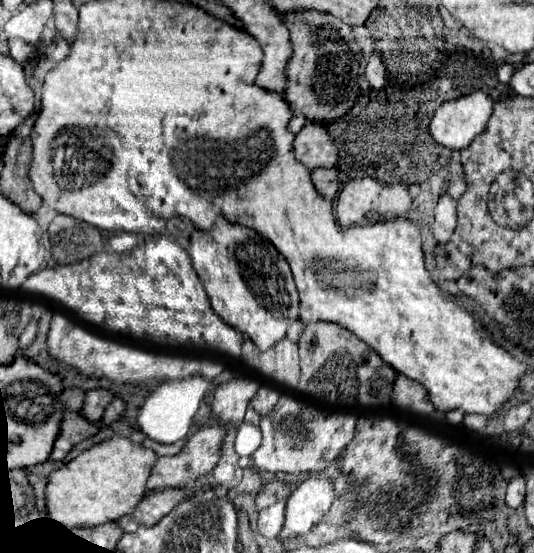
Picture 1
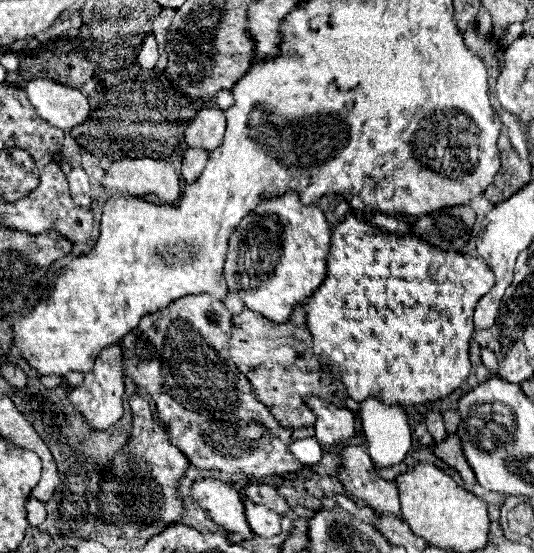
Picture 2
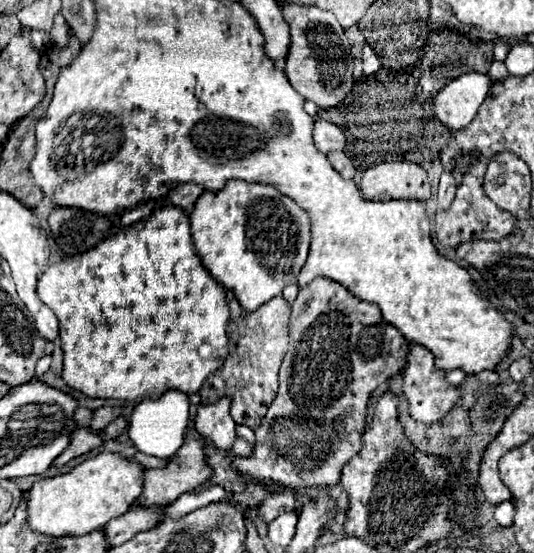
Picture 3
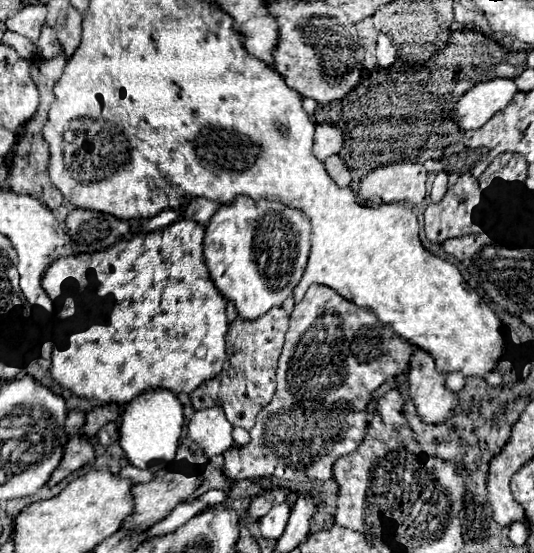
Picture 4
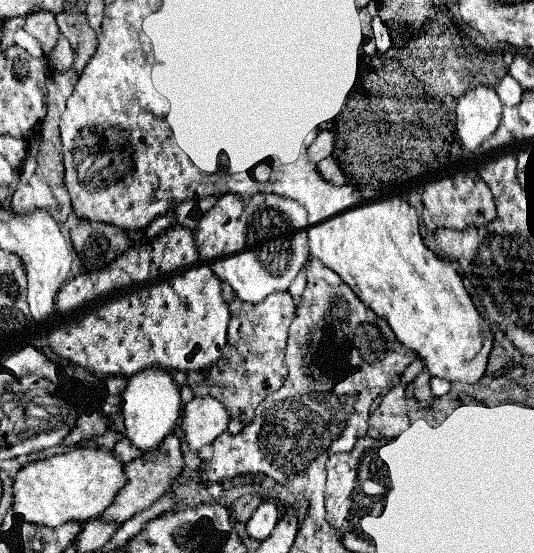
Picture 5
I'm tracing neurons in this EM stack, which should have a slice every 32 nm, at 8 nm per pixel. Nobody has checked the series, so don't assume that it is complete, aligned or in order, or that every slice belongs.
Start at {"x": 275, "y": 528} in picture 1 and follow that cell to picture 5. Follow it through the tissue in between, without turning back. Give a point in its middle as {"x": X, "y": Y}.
{"x": 260, "y": 528}

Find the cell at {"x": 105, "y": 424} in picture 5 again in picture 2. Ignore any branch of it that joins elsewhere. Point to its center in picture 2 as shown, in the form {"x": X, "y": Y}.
{"x": 451, "y": 452}

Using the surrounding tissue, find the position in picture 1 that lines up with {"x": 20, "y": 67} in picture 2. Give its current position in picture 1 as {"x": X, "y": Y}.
{"x": 499, "y": 76}

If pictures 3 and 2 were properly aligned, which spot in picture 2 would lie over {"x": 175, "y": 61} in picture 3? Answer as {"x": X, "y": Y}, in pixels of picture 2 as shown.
{"x": 381, "y": 57}

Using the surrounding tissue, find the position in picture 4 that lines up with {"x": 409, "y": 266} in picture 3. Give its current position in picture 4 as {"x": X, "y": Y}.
{"x": 399, "y": 267}

